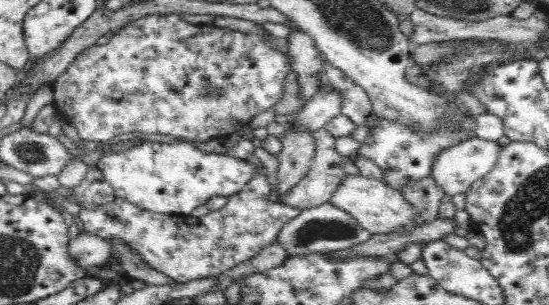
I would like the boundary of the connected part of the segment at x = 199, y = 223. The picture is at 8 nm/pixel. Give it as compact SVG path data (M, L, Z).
M260 171L254 173L254 176L242 190L227 197L227 203L222 208L210 211L199 218L194 218L191 215L148 212L116 196L114 202L110 202L110 204L102 204L102 206L94 206L94 208L81 206L77 221L80 230L84 230L88 234L99 236L110 242L112 237L126 241L130 249L140 253L140 257L146 261L146 265L166 274L178 283L197 281L211 275L217 277L222 272L249 261L261 249L270 246L272 242L277 240L279 230L301 211L300 208L288 206L280 200L274 199L272 196L274 186L268 183L266 177Z

